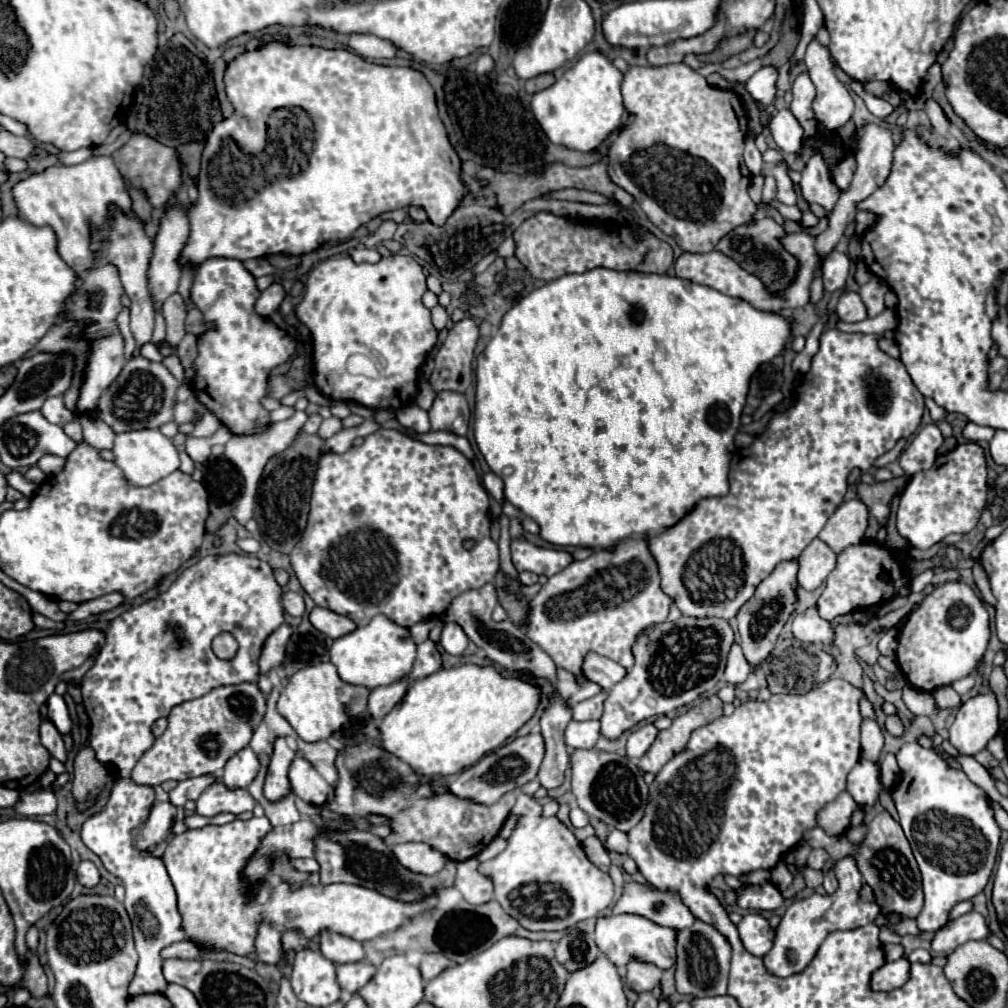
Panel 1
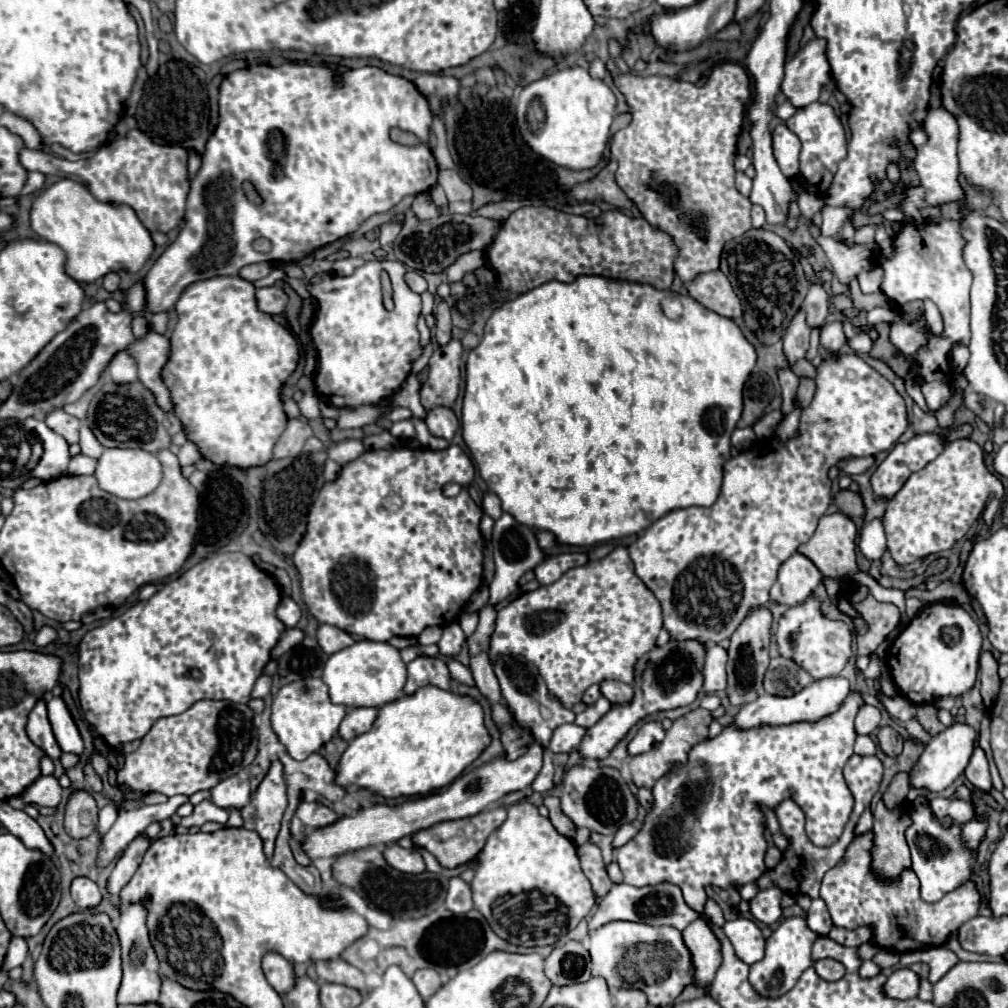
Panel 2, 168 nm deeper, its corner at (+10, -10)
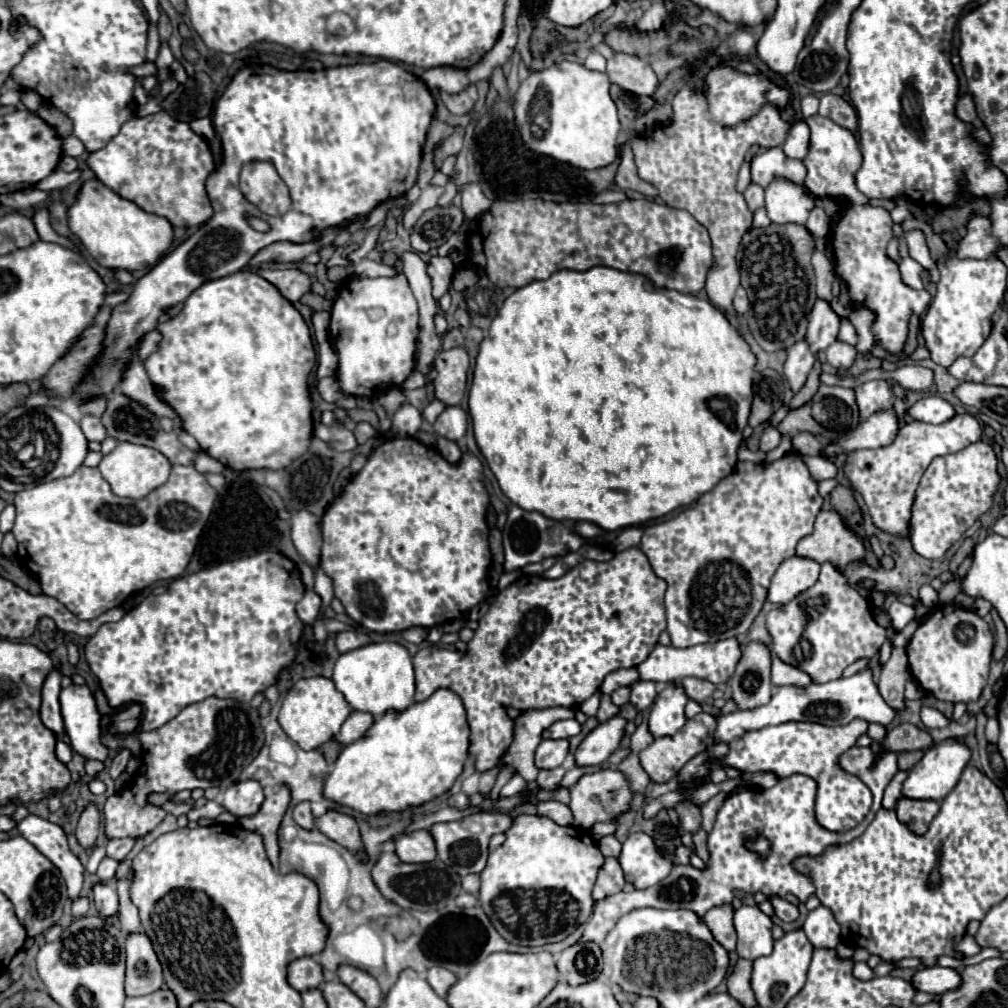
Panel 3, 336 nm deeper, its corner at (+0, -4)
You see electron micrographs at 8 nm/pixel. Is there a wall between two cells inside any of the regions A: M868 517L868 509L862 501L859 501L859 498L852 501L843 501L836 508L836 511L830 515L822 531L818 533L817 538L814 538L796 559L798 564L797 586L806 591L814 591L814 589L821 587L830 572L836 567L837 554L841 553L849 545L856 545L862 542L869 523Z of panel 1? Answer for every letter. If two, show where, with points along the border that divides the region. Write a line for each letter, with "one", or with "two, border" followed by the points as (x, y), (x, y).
A: two, border (817, 538), (823, 540), (837, 553)

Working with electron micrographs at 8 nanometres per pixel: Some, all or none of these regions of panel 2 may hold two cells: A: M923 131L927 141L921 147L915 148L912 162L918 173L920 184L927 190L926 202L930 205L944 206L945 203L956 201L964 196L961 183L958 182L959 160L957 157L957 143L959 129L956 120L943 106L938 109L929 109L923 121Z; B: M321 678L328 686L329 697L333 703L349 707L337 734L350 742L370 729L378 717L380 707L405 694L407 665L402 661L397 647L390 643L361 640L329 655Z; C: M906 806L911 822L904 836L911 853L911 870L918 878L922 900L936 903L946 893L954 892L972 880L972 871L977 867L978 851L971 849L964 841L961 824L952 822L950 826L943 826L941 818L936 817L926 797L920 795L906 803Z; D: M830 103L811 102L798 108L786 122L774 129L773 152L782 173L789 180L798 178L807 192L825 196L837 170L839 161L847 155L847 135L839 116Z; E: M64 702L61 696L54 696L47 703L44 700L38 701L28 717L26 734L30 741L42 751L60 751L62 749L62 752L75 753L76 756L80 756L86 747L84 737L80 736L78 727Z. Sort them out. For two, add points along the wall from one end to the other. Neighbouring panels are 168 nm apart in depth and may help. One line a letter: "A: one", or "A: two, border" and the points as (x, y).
A: one
B: two, border (349, 708), (355, 706), (376, 706), (378, 708)
C: one
D: two, border (785, 122), (784, 124), (800, 144), (798, 177)
E: two, border (45, 703), (46, 715), (53, 736), (60, 748)

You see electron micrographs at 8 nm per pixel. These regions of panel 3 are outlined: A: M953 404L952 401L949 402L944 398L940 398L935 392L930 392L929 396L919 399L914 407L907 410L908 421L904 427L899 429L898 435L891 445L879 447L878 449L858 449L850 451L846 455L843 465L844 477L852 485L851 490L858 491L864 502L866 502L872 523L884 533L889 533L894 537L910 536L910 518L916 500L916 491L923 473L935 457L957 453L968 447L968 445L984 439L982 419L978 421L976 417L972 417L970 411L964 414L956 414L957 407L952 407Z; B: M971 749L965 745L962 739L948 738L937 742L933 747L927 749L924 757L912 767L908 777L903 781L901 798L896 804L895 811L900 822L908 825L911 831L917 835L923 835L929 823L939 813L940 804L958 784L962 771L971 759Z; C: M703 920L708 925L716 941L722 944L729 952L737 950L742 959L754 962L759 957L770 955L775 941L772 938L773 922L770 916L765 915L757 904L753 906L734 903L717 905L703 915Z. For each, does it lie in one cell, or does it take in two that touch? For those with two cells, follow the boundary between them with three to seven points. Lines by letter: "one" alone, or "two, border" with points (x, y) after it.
A: two, border (955, 414), (939, 423), (908, 419)
B: two, border (901, 796), (914, 799), (930, 799), (938, 803)
C: two, border (736, 905), (732, 921), (736, 932), (737, 949)

